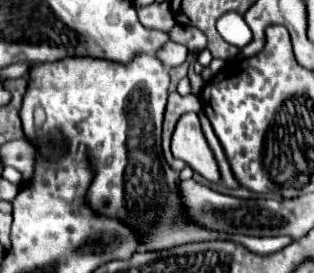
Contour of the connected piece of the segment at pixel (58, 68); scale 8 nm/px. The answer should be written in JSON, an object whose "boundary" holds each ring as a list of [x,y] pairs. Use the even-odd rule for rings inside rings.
{"boundary":[[[138,54],[126,64],[118,64],[112,60],[100,60],[100,58],[88,58],[88,56],[68,56],[58,62],[46,62],[46,64],[34,64],[28,70],[28,88],[24,94],[22,104],[22,126],[24,134],[34,138],[42,150],[42,154],[52,154],[48,144],[48,134],[52,128],[60,128],[68,140],[74,140],[82,146],[86,146],[88,156],[92,160],[92,166],[96,170],[96,178],[92,182],[92,188],[88,190],[88,204],[94,212],[102,216],[116,216],[118,220],[130,224],[140,236],[144,238],[146,250],[162,250],[162,248],[174,248],[188,242],[202,242],[202,240],[214,240],[214,238],[226,238],[240,242],[242,246],[250,248],[254,254],[274,254],[288,246],[292,242],[290,236],[276,236],[276,238],[252,238],[252,236],[222,236],[218,232],[210,232],[204,228],[198,228],[196,224],[182,220],[182,206],[178,196],[178,174],[170,170],[162,156],[160,148],[160,132],[162,132],[162,118],[166,108],[166,96],[168,96],[168,84],[170,76],[168,70],[162,66],[162,62],[156,56]],[[42,106],[46,112],[46,120],[40,128],[34,124],[34,108]]]}

